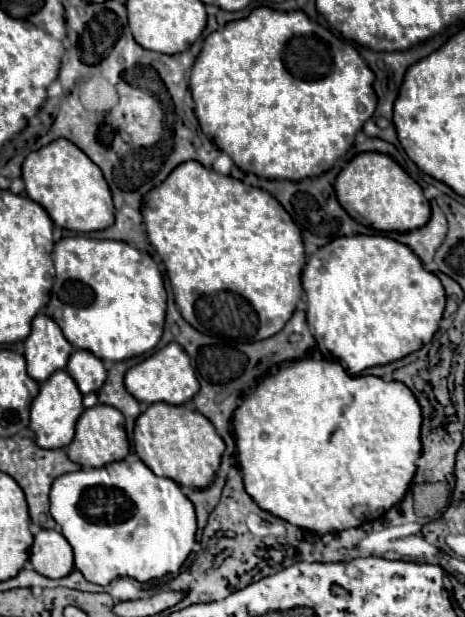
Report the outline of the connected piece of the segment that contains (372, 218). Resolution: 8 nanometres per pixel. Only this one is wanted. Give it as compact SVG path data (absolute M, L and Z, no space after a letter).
M358 153L336 177L336 197L346 213L376 231L412 231L430 219L430 203L422 187L388 155Z

